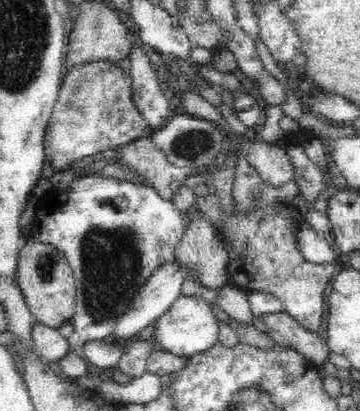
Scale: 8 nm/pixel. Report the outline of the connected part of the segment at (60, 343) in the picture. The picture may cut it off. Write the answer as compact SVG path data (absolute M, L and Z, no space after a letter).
M32 322L32 348L37 355L51 362L59 362L69 353L68 339L65 339L59 329L54 329L39 323Z

